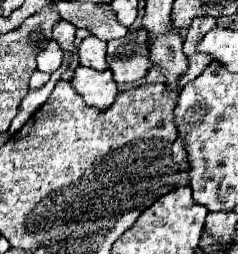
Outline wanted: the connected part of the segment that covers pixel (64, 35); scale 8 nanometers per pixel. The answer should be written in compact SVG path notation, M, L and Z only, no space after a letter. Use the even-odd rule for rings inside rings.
M60 20L56 26L54 26L54 40L60 44L62 52L64 52L64 60L62 60L62 66L58 68L56 74L52 74L50 82L56 84L62 74L66 72L66 68L70 66L70 60L72 60L72 50L74 50L74 38L76 38L76 26L66 22L66 20Z

